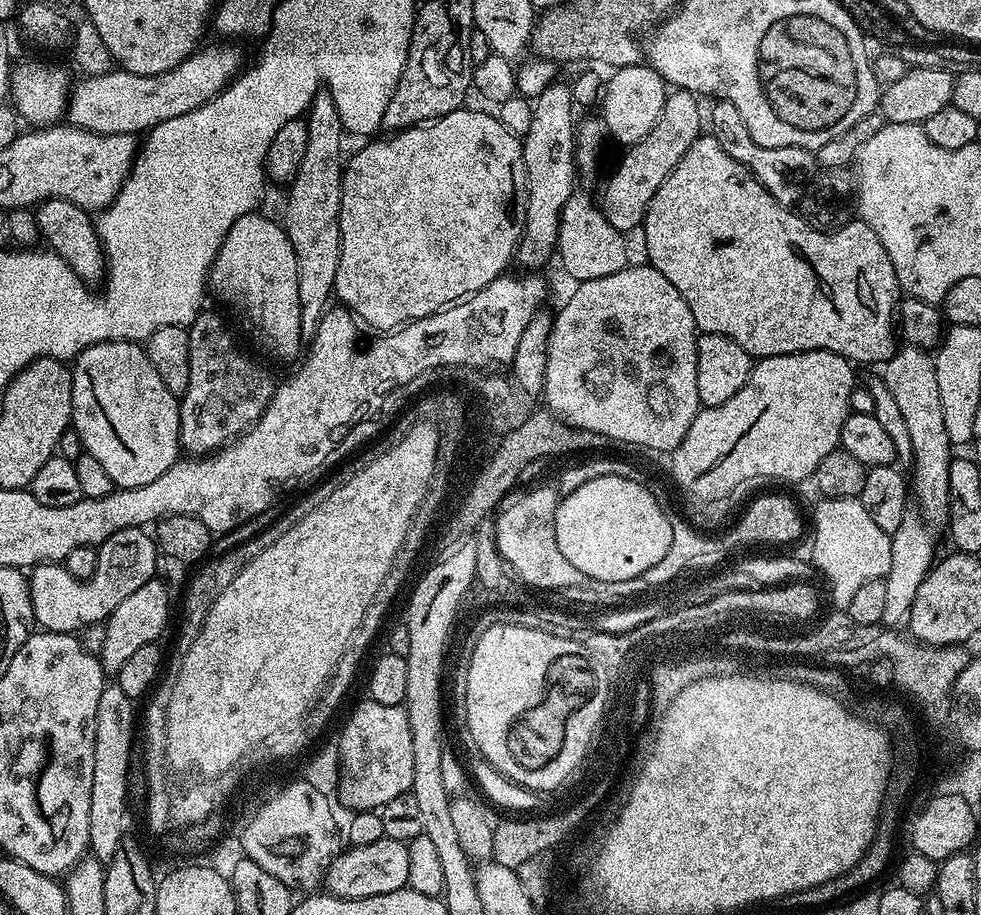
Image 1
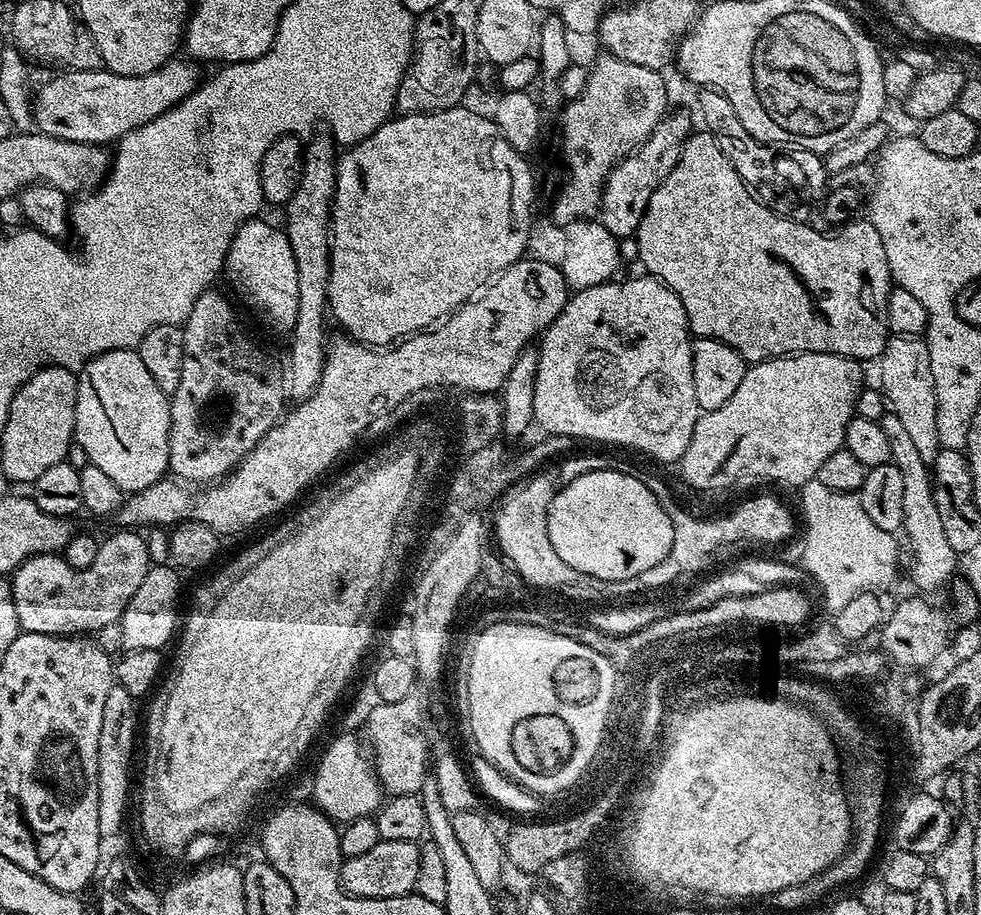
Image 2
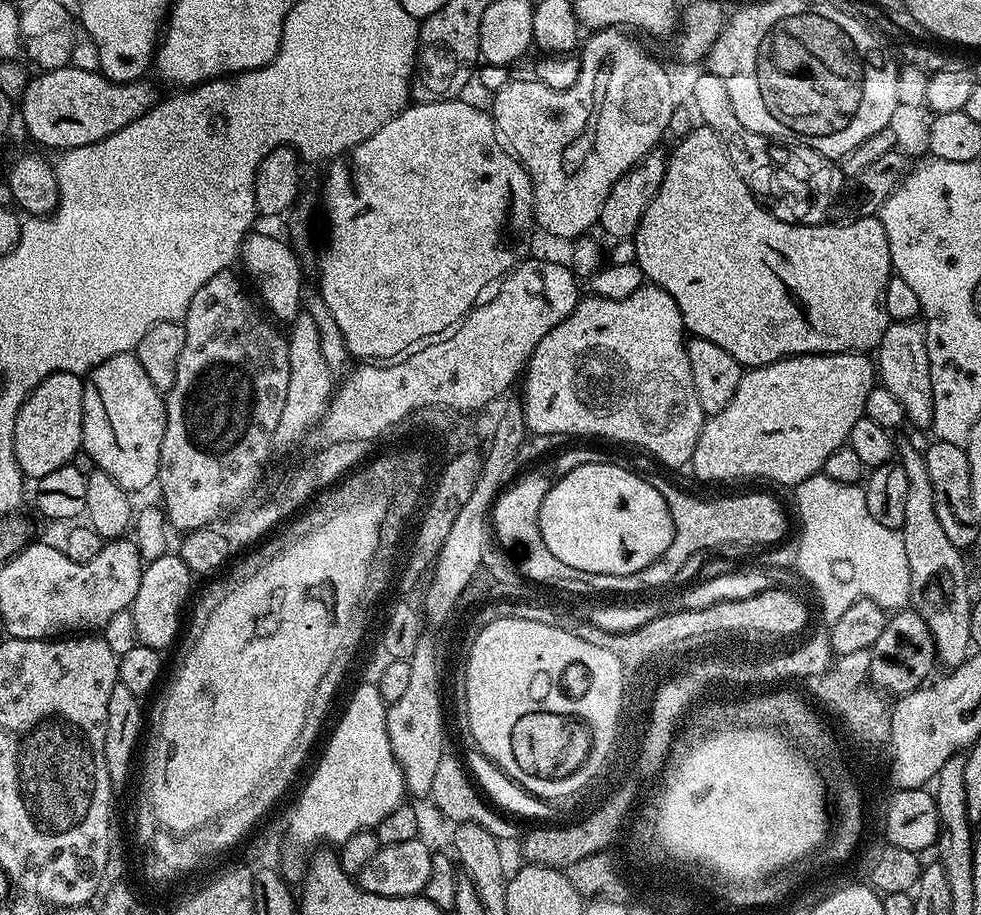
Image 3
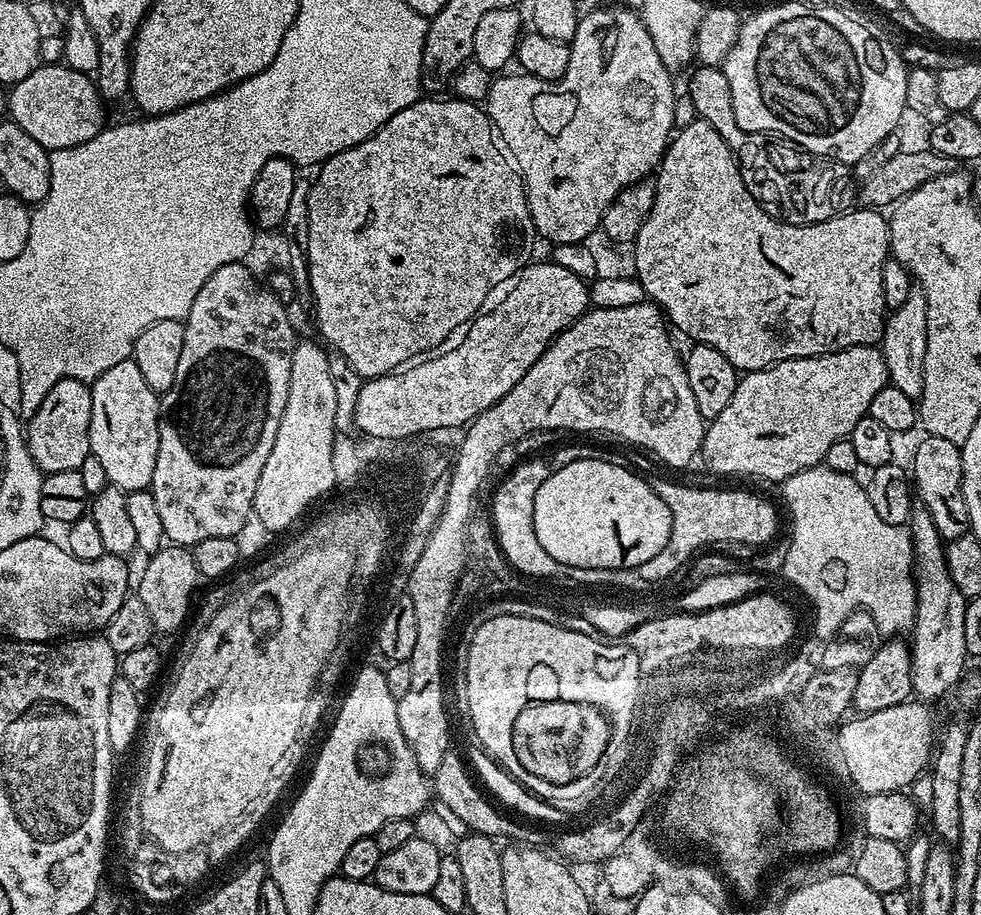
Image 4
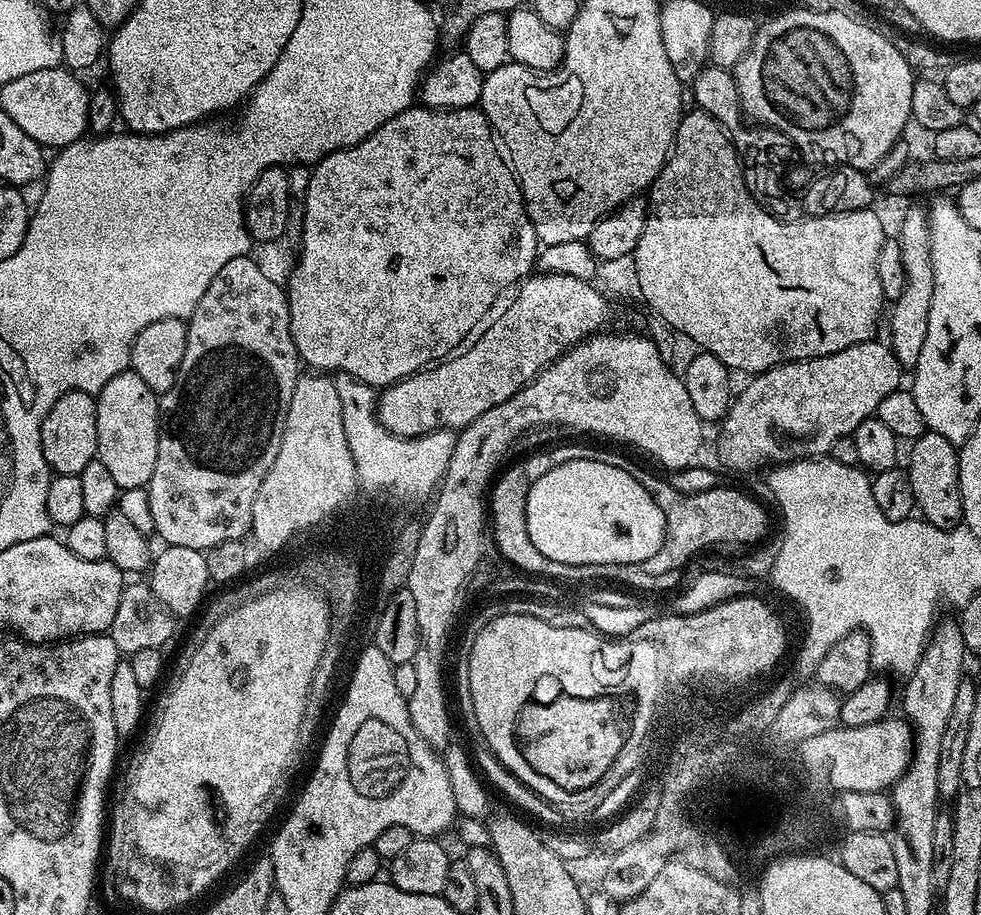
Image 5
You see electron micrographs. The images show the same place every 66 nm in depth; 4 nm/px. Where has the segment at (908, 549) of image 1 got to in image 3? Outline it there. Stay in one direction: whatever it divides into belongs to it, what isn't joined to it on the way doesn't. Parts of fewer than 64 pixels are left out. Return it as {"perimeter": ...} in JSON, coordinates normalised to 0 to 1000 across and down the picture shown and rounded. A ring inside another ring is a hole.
{"perimeter":[[[937,349],[914,350],[906,353],[903,365],[899,365],[899,374],[891,389],[895,403],[896,419],[915,439],[919,439],[925,462],[935,463],[945,469],[950,461],[952,435],[948,422],[948,396],[944,387],[944,365],[941,353]]]}

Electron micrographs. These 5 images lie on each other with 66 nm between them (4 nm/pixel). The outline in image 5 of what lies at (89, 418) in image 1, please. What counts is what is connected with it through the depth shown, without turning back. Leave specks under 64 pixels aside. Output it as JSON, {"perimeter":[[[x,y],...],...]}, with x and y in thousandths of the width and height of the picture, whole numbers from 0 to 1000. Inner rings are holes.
{"perimeter":[[[122,407],[112,413],[98,433],[98,456],[100,502],[112,514],[120,533],[148,532],[157,518],[157,505],[161,501],[163,447],[160,430],[155,428],[139,407]]]}

